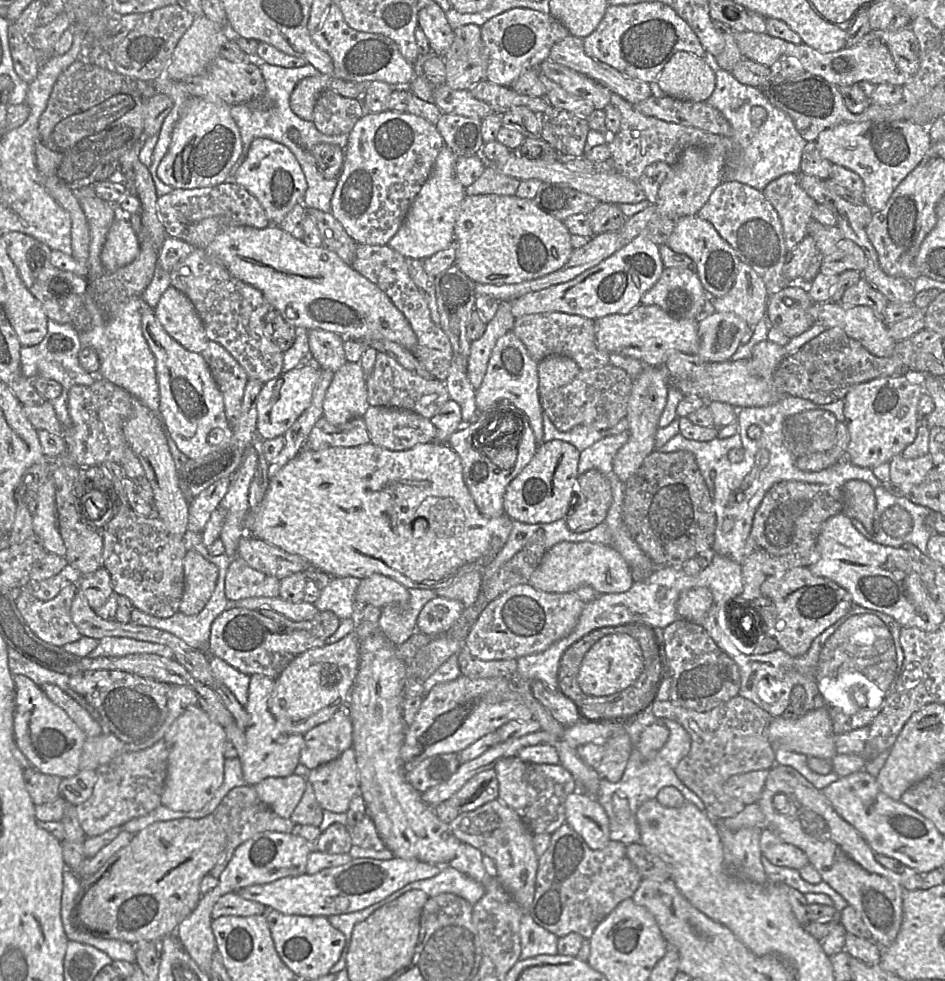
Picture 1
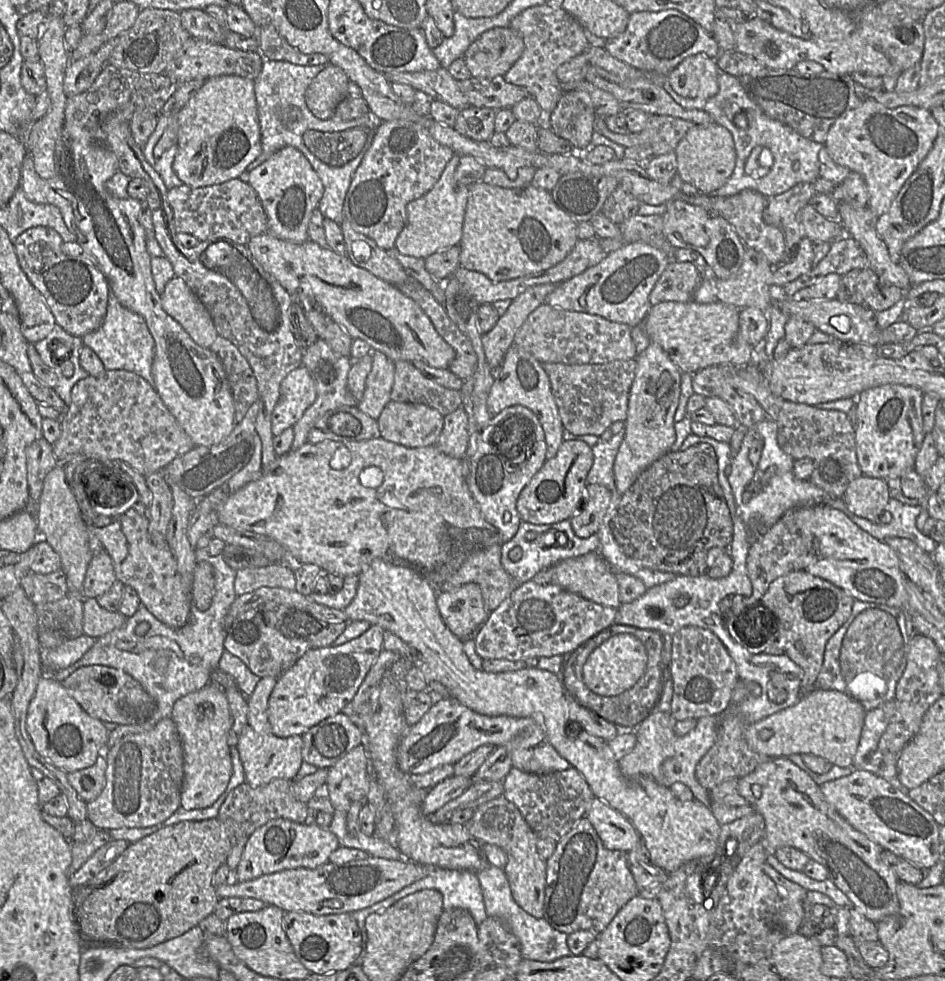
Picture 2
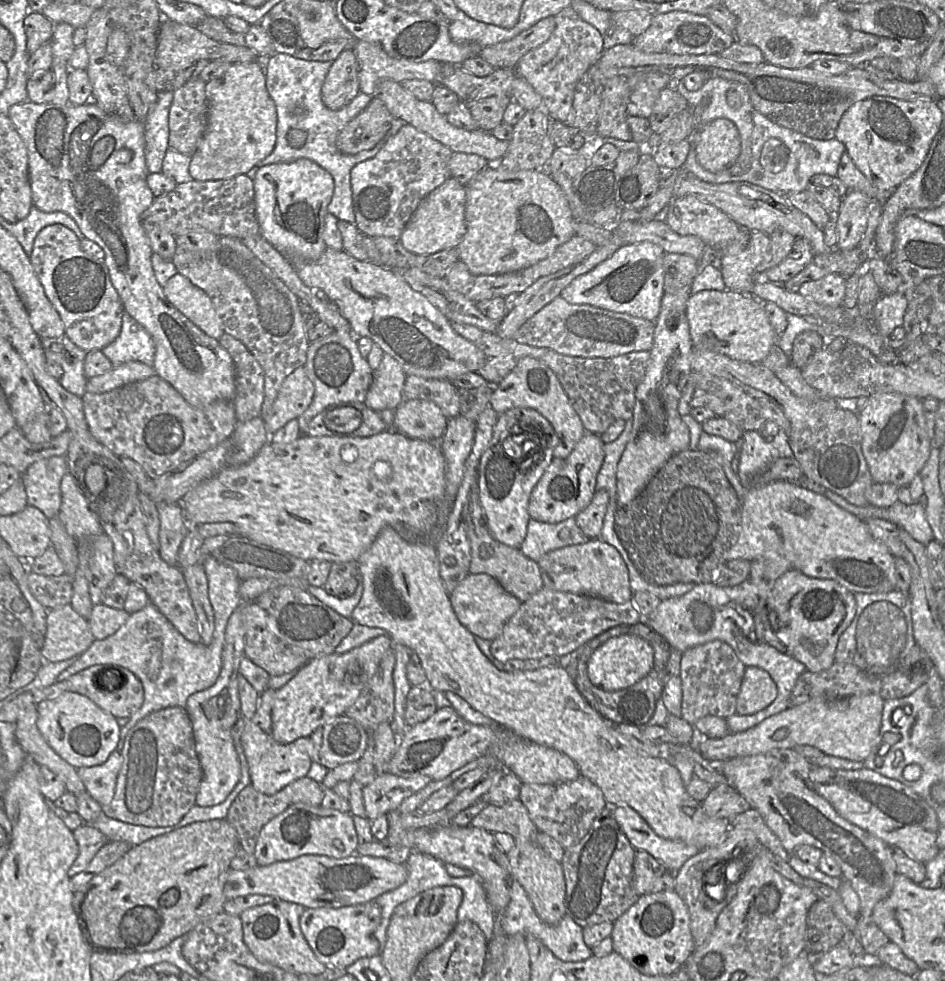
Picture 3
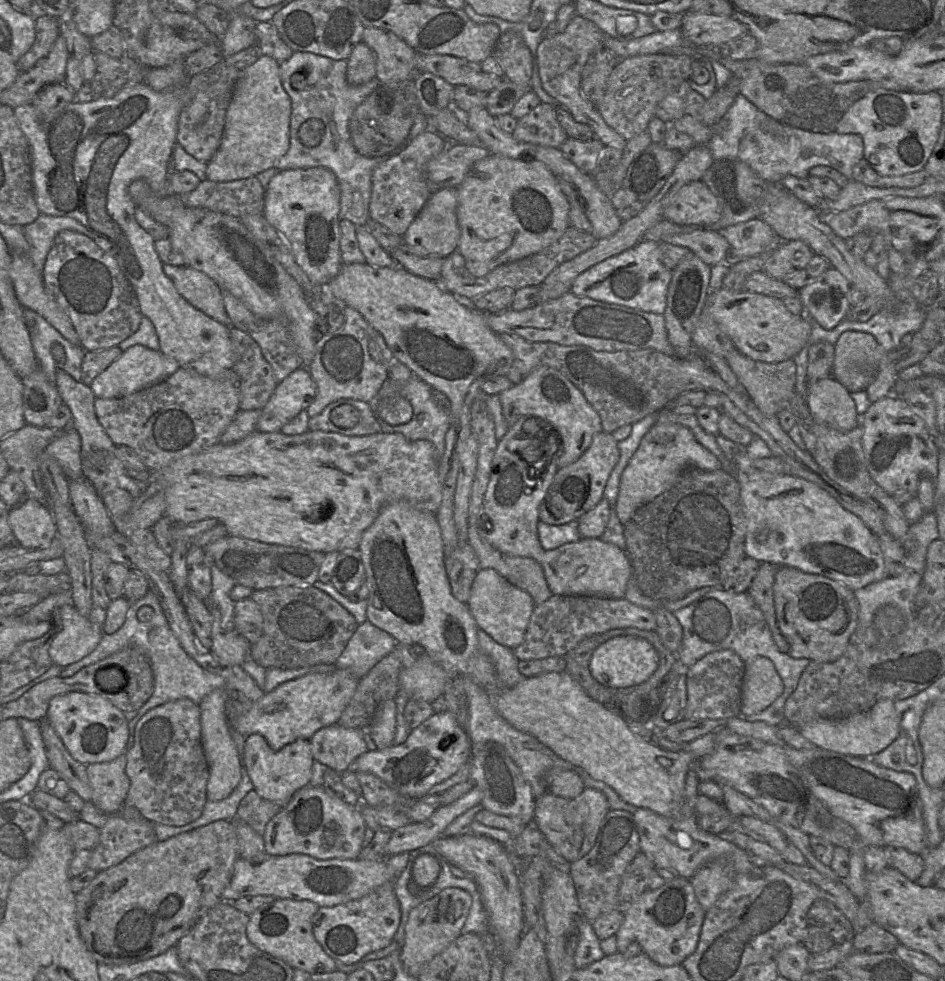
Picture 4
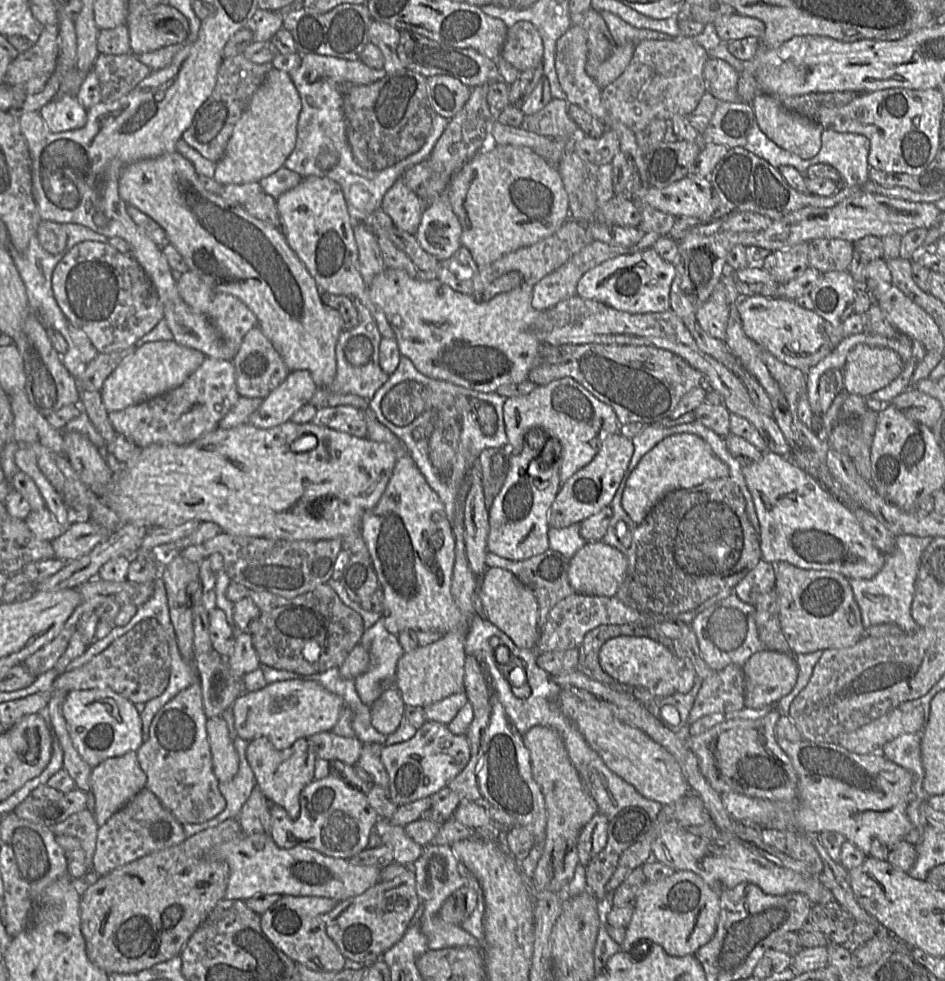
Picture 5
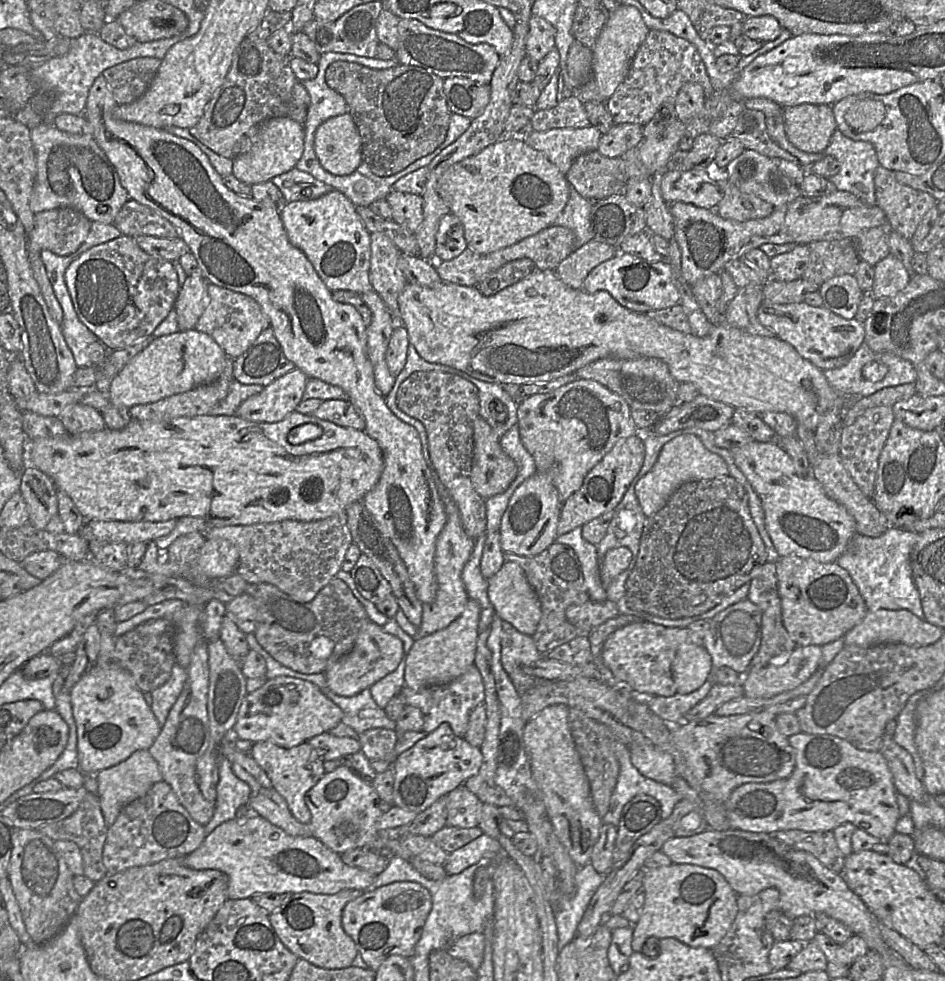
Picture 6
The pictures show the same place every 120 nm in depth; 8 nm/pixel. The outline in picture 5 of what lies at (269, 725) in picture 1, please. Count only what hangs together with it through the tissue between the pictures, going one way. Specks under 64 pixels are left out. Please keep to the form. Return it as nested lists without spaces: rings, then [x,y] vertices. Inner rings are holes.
[[[266,737],[249,741],[246,758],[256,779],[256,785],[272,805],[284,808],[292,819],[300,814],[301,791],[314,780],[317,759],[307,738],[296,740],[289,748],[277,750]]]

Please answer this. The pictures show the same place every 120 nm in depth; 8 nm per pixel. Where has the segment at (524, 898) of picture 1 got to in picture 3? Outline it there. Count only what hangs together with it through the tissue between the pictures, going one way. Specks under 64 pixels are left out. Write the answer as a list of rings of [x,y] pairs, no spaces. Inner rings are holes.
[[[517,799],[504,805],[487,804],[471,821],[471,825],[491,833],[501,832],[514,838],[514,845],[507,853],[511,876],[525,890],[534,910],[542,921],[557,924],[565,916],[566,885],[561,863],[554,860],[538,843],[538,829],[529,817],[523,803]]]

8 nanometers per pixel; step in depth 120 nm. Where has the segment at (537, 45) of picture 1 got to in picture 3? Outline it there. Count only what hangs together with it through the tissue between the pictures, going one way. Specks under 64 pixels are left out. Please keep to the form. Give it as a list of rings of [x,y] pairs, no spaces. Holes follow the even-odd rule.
[[[570,6],[554,15],[554,19],[556,26],[549,39],[524,54],[516,64],[514,72],[525,79],[540,95],[542,108],[550,118],[572,126],[576,85],[605,50],[603,36]]]

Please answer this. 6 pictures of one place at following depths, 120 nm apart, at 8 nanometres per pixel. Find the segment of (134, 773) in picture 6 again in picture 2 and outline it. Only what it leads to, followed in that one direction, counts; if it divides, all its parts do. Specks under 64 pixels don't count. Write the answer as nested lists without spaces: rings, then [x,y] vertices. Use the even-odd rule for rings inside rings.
[[[100,755],[92,766],[68,773],[69,783],[86,803],[95,800],[104,789],[106,768],[106,759]]]

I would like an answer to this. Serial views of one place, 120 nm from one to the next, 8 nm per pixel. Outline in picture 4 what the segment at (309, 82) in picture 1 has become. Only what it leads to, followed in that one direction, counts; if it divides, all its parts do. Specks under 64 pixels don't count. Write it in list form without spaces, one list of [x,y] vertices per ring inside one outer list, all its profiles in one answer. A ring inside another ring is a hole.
[[[364,42],[356,44],[347,59],[346,80],[350,85],[361,85],[375,78],[376,58]]]

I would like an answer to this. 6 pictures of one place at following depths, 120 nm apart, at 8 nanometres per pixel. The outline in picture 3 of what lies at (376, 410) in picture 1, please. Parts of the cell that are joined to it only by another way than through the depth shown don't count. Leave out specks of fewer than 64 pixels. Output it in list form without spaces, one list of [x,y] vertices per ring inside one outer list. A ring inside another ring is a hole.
[[[404,399],[393,411],[391,430],[413,439],[437,442],[448,419],[441,408],[430,400]]]

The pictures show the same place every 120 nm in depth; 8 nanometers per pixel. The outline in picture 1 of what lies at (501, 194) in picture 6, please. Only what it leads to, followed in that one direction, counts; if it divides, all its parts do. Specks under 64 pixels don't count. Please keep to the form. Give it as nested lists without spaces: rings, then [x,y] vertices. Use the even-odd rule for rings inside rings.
[[[495,194],[466,196],[454,226],[455,265],[474,283],[505,285],[537,279],[561,269],[573,252],[571,234],[563,221],[538,208],[532,200]]]

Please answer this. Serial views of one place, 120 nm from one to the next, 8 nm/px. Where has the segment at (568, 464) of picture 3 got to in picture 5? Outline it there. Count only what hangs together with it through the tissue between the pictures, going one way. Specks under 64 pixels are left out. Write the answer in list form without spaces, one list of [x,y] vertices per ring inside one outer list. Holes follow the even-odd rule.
[[[619,433],[609,435],[593,460],[577,471],[564,484],[548,512],[550,527],[566,528],[573,524],[581,524],[588,517],[610,506],[617,489],[625,475],[634,452],[632,440]]]

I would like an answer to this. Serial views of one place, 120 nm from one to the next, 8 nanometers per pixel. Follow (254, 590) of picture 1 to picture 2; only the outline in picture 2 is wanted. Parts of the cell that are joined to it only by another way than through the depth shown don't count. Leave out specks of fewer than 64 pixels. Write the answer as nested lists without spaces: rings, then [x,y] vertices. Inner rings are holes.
[[[273,563],[265,567],[244,568],[236,571],[234,590],[237,596],[261,587],[295,590],[294,569],[289,563]]]

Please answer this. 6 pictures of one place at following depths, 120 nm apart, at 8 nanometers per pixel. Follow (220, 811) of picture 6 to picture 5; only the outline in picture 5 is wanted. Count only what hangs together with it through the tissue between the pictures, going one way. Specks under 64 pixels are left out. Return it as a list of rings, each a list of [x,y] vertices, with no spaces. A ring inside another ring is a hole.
[[[237,736],[233,742],[239,756],[239,769],[231,781],[219,783],[219,789],[226,801],[225,809],[208,821],[198,824],[182,824],[187,837],[214,827],[227,819],[237,818],[256,786],[255,776],[246,758],[249,741]]]

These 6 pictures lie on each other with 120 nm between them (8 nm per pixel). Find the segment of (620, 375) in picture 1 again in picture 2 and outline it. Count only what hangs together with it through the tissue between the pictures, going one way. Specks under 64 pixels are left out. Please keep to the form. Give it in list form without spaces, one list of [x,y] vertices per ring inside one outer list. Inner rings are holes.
[[[637,359],[615,360],[605,364],[542,364],[565,432],[601,436],[614,422],[625,421],[630,390],[636,375]]]

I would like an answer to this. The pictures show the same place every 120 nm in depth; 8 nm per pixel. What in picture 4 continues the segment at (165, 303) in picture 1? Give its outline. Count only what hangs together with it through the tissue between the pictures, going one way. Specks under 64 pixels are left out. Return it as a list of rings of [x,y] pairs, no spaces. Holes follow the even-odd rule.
[[[181,266],[172,281],[178,293],[194,308],[230,327],[230,319],[223,306],[222,291],[211,278],[193,268]]]

